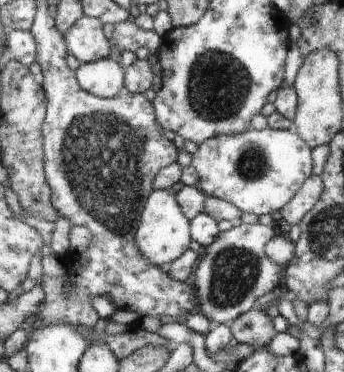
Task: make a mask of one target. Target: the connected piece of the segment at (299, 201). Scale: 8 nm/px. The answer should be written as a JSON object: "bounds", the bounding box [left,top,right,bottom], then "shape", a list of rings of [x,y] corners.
{"bounds":[280,175,324,225],"shape":[[[310,175],[302,189],[292,197],[292,201],[280,209],[280,217],[288,225],[300,225],[300,221],[306,217],[306,213],[320,201],[324,193],[324,181],[320,175]]]}

